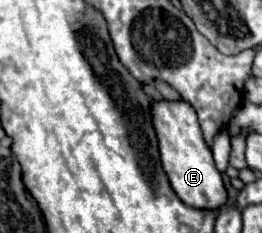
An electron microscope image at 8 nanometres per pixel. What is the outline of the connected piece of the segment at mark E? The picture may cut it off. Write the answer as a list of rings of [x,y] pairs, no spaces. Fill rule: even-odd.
[[[162,100],[152,104],[152,116],[160,144],[160,162],[178,198],[190,208],[198,210],[216,210],[224,206],[228,200],[228,190],[222,182],[222,174],[216,170],[212,150],[204,142],[194,108],[184,100],[180,102]]]

